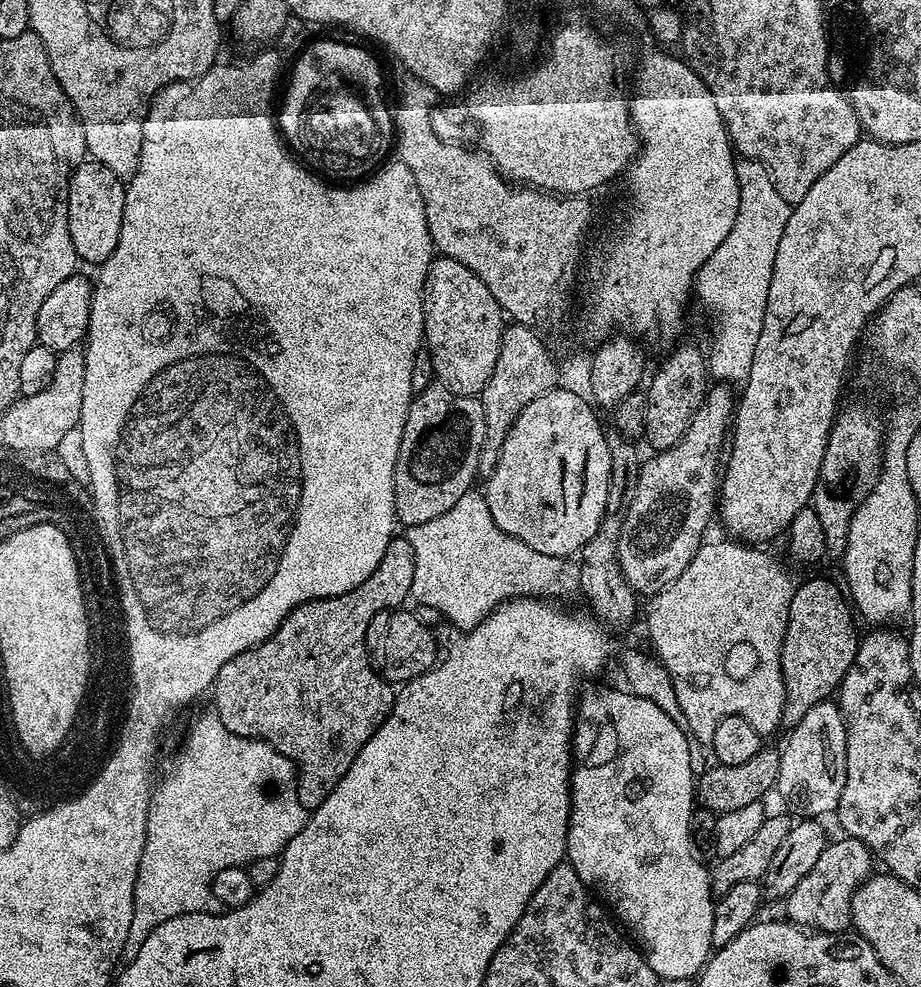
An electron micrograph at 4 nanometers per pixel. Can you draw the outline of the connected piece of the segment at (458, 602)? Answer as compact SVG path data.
M476 490L462 494L462 498L458 498L450 510L446 510L446 514L430 518L430 522L411 525L407 529L406 538L410 546L414 546L411 599L441 612L445 616L443 619L456 630L470 630L478 626L499 604L504 604L507 600L568 596L580 587L580 564L575 559L541 554L539 550L526 546L526 542L506 534L506 530L494 522L490 506Z

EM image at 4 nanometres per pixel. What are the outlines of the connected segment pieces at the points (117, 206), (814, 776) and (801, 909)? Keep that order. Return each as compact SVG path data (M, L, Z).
M91 158L85 159L72 172L68 187L68 225L72 245L83 263L85 260L88 264L99 266L110 258L110 254L114 254L114 246L118 246L118 234L122 234L122 210L126 210L125 187L125 181L120 180L118 174L110 170L110 166Z
M831 699L818 702L818 706L810 706L810 710L806 710L806 714L802 718L802 722L791 725L790 731L792 732L788 736L788 741L785 742L784 748L779 749L780 761L778 762L778 778L776 779L775 791L780 792L780 796L797 812L797 817L800 818L824 818L827 814L835 813L838 802L842 798L842 786L846 786L846 726L844 725L844 719L840 713L839 703L833 702Z
M852 836L839 839L833 844L832 841L825 843L810 874L806 874L806 878L802 878L802 882L798 882L798 886L794 886L792 893L786 897L787 919L805 930L847 933L852 923L852 893L873 875L874 857L870 849Z

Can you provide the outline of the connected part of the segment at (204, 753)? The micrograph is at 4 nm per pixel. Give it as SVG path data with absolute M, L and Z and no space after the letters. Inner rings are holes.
M215 710L204 712L192 724L192 729L188 732L188 737L184 740L184 745L180 748L180 753L176 756L176 765L172 768L172 773L165 778L155 789L151 805L148 809L148 833L146 834L146 846L142 850L142 862L138 862L138 878L134 882L134 908L130 918L129 934L124 943L122 953L125 961L130 961L138 954L142 942L162 922L170 922L170 918L178 918L182 914L194 914L195 912L211 912L217 903L212 893L212 880L220 870L226 870L227 867L247 866L252 861L260 858L270 858L271 856L279 857L284 847L292 841L294 834L298 834L304 828L304 824L310 815L309 809L302 806L300 795L296 789L296 771L295 764L282 755L272 744L267 744L265 740L258 740L255 736L239 736L226 726L218 718Z

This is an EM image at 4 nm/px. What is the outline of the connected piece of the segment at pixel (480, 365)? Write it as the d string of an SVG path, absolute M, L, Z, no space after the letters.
M448 256L433 259L428 268L428 281L424 283L424 339L423 347L430 354L435 379L445 384L454 394L479 397L494 374L494 362L498 362L500 339L506 327L506 316L500 304L486 290L482 278L478 278L462 262Z

